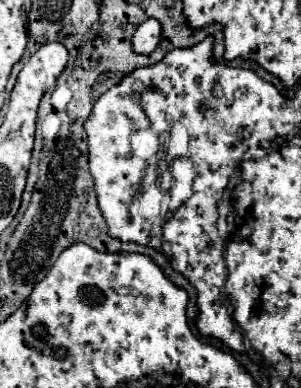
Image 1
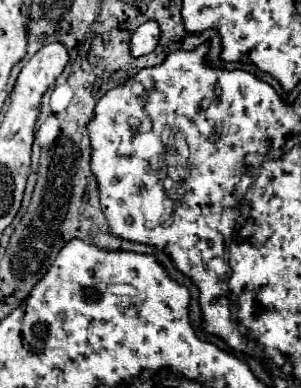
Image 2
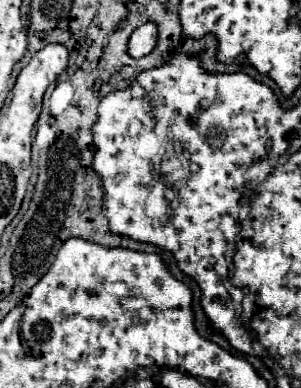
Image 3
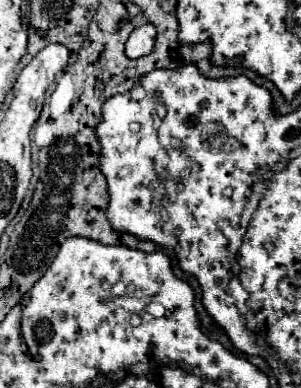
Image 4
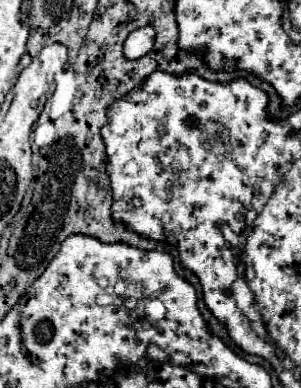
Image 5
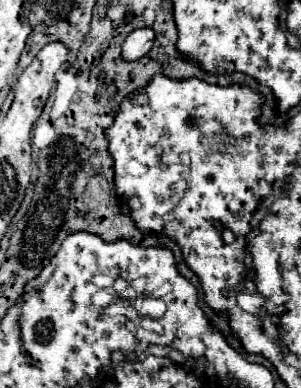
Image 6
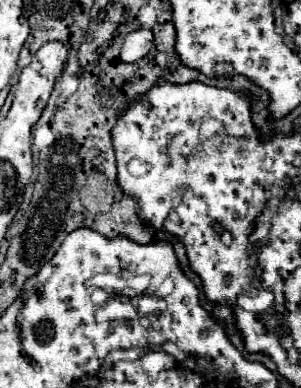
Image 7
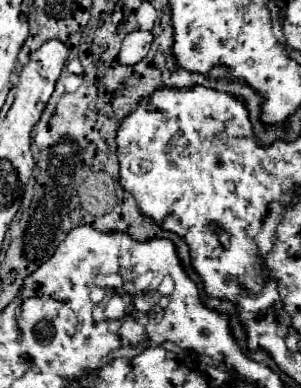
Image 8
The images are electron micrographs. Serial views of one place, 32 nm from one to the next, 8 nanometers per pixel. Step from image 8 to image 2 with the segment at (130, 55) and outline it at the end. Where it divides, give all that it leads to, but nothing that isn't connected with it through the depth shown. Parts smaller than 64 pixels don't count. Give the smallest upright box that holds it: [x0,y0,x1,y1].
[130,20,160,56]

